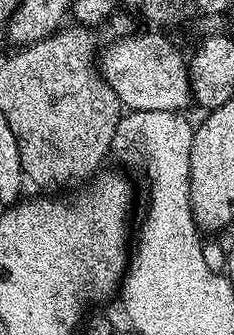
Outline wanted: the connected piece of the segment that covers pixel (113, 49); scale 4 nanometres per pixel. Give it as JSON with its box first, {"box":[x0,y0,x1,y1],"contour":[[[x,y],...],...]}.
{"box":[97,33,193,113],"contour":[[[153,33],[157,34],[129,36],[113,43],[106,49],[104,47],[97,62],[99,73],[128,111],[134,113],[139,111],[171,111],[173,113],[186,111],[186,107],[191,106],[193,102],[186,57],[182,56],[167,37],[161,35],[164,33]]]}

